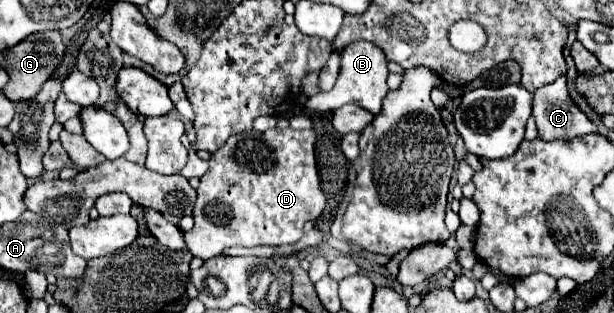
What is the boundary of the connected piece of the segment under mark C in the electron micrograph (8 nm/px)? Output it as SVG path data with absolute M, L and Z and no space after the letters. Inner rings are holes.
M565 75L533 93L533 117L539 139L571 141L579 135L597 133L597 125L569 97Z

